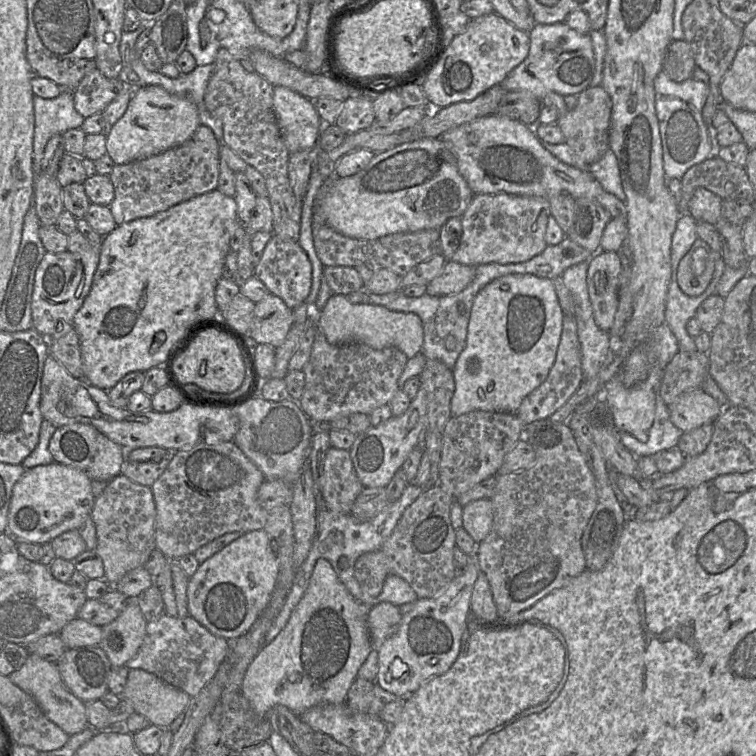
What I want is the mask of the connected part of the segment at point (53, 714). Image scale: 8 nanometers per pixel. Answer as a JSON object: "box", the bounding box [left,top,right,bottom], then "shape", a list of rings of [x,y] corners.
{"box":[8,653,88,735],"shape":[[[29,653],[25,663],[8,677],[15,685],[30,694],[46,717],[68,735],[79,733],[88,727],[86,703],[67,689],[56,663],[49,662],[37,654]]]}

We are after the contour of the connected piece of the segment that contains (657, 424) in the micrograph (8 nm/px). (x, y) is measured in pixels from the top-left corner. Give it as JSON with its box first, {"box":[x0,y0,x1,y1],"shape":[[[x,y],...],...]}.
{"box":[619,395,682,458],"shape":[[[657,395],[655,405],[655,418],[649,430],[646,443],[641,443],[629,433],[619,432],[623,446],[636,458],[651,457],[652,455],[677,447],[682,431],[670,420],[668,406],[665,405],[660,395]]]}

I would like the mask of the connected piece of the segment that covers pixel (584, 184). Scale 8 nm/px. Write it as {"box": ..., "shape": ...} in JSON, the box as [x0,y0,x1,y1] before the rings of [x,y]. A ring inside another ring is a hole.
{"box":[439,114,627,220],"shape":[[[492,114],[464,123],[439,138],[455,154],[458,170],[474,195],[507,193],[550,199],[568,193],[574,200],[586,198],[598,202],[613,219],[627,220],[625,203],[605,191],[588,170],[565,164],[551,154],[536,136],[533,126]]]}

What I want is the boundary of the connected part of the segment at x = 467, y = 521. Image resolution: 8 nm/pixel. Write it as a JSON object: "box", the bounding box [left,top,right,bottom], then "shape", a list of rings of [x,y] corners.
{"box":[462,499,493,544],"shape":[[[489,499],[472,501],[463,507],[462,528],[477,544],[489,534],[493,523],[493,513],[493,504]]]}

